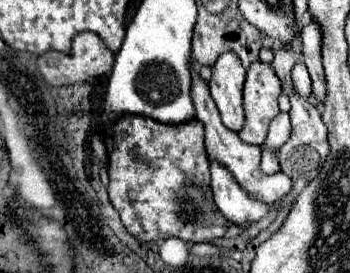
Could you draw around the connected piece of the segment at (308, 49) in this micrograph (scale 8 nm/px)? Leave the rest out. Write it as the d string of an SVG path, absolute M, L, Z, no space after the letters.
M313 20L301 30L301 42L303 42L303 62L313 82L313 96L323 104L327 94L327 84L321 66L321 32Z

